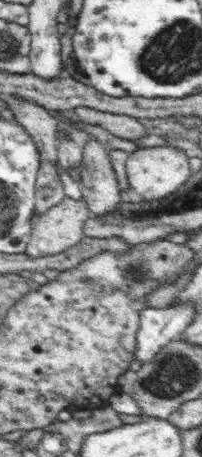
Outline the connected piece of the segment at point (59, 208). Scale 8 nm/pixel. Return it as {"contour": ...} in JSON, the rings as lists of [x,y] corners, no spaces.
{"contour":[[[66,195],[58,205],[50,208],[44,215],[40,215],[34,221],[34,229],[31,230],[31,238],[25,250],[26,256],[36,260],[36,258],[64,253],[79,244],[84,238],[84,225],[92,216],[93,213],[89,210],[89,203],[83,197],[74,199]]]}

